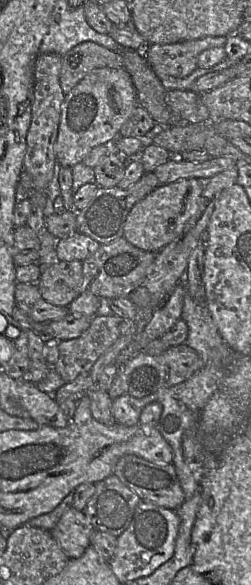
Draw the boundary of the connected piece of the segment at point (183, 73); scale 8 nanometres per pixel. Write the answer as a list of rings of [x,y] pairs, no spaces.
[[[215,36],[172,44],[152,44],[143,56],[157,77],[185,78],[197,68],[197,57],[204,50],[224,46],[227,37]]]

